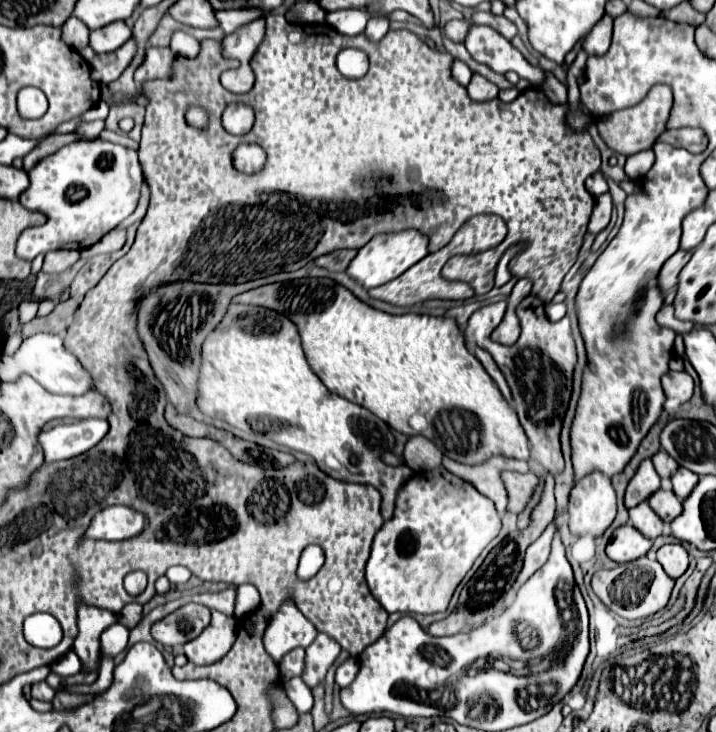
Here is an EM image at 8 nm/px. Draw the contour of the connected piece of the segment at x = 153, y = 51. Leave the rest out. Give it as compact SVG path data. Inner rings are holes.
M157 46L157 48L147 48L145 50L145 60L143 64L135 70L135 82L141 84L145 80L155 80L155 78L165 78L169 76L169 66L173 62L173 52L169 46Z

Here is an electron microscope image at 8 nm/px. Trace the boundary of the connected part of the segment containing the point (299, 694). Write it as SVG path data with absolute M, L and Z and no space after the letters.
M295 676L295 678L285 682L285 692L287 692L289 700L295 704L299 714L305 714L305 712L311 710L311 706L313 706L311 690L309 690L309 686L299 676Z

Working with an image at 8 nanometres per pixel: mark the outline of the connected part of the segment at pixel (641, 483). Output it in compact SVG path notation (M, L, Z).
M643 460L639 470L635 472L635 476L631 478L627 492L625 492L625 506L633 508L637 504L641 504L643 500L647 500L653 492L657 492L657 488L661 486L661 478L657 476L653 462L651 460Z

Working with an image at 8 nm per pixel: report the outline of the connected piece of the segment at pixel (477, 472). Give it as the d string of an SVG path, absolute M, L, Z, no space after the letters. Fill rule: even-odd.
M493 456L491 460L487 460L485 464L479 464L479 466L465 464L465 478L469 478L473 482L473 486L481 488L481 492L495 502L497 512L503 516L505 506L507 506L507 492L505 492L503 480L501 480L501 470L527 472L529 468L527 468L525 460L515 460L515 458L507 458L507 456Z

